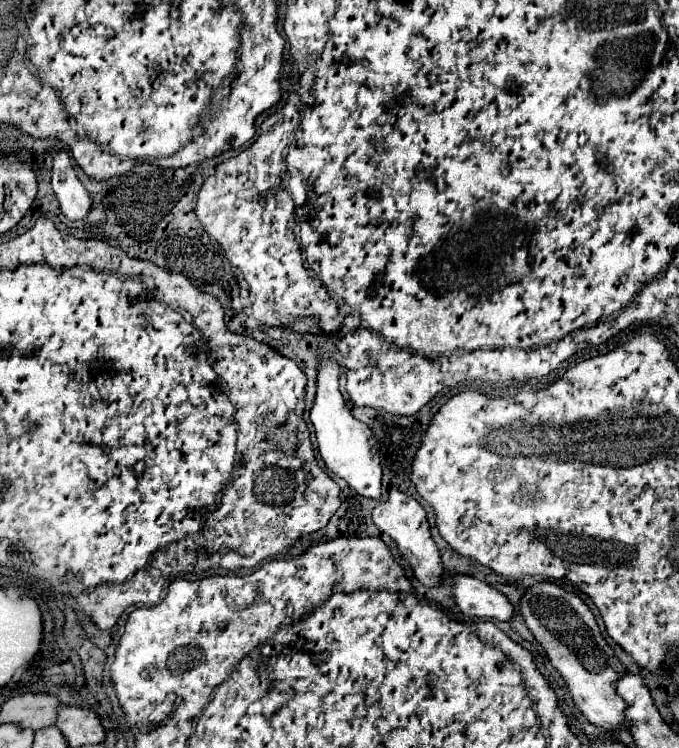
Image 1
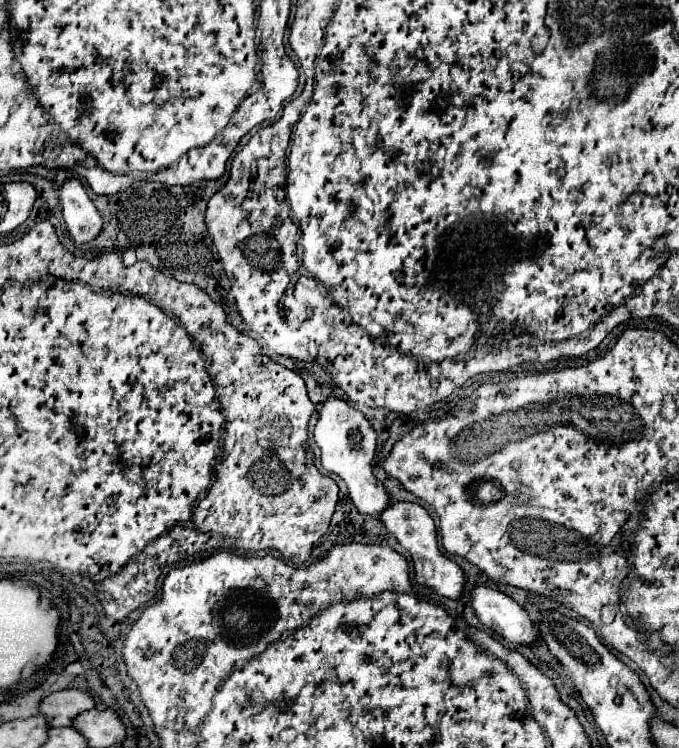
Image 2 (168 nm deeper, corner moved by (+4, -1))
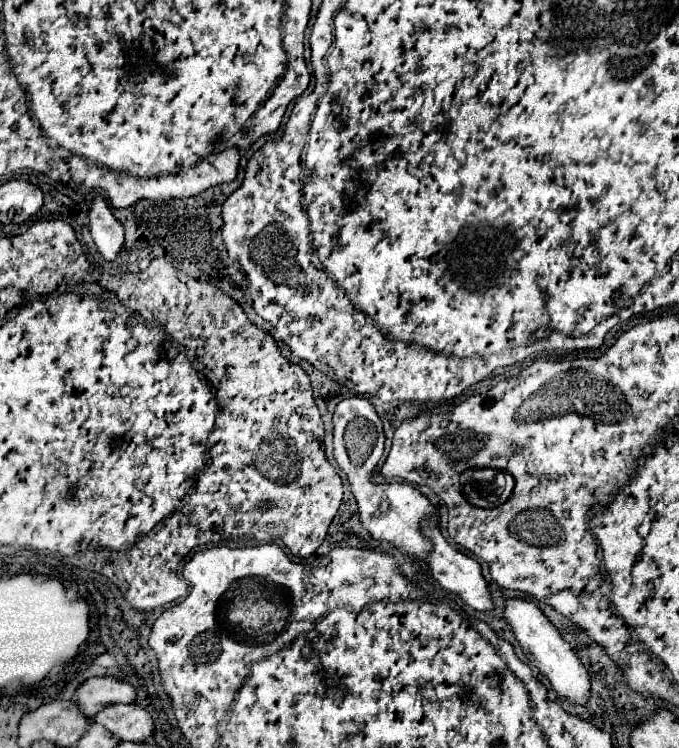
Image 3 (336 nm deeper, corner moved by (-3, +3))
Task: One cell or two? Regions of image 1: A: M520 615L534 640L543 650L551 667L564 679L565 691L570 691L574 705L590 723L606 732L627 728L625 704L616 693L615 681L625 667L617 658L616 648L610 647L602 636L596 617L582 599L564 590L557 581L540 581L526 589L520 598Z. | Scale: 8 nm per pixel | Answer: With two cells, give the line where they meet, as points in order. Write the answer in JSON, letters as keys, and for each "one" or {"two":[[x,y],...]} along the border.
{"A":"one"}

